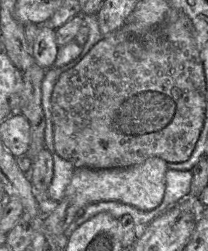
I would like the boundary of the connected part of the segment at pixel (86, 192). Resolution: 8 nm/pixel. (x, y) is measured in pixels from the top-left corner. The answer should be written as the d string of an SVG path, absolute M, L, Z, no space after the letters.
M159 157L148 158L140 164L127 168L75 168L64 198L55 210L45 217L45 225L54 234L63 234L88 205L100 201L119 201L143 211L153 210L163 200L168 169L167 162Z

